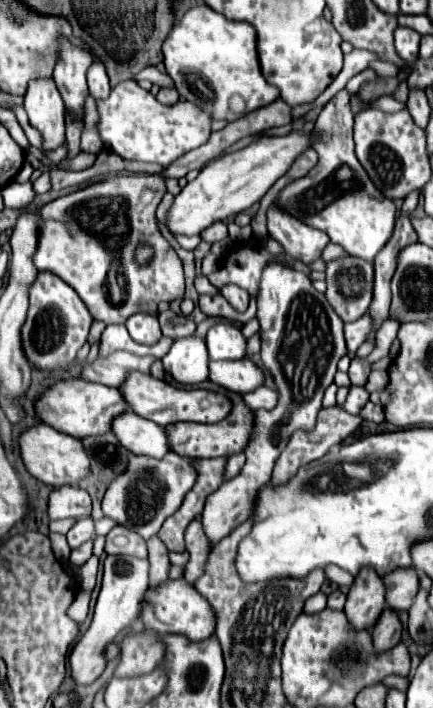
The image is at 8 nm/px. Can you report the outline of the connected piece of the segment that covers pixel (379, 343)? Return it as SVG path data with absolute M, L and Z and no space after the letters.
M386 318L384 320L384 324L380 326L380 330L376 332L376 348L374 348L374 352L370 354L368 360L372 360L372 358L380 360L382 356L388 354L388 350L384 350L384 348L390 348L392 346L398 328L400 328L400 322L398 320L392 320L392 318Z

